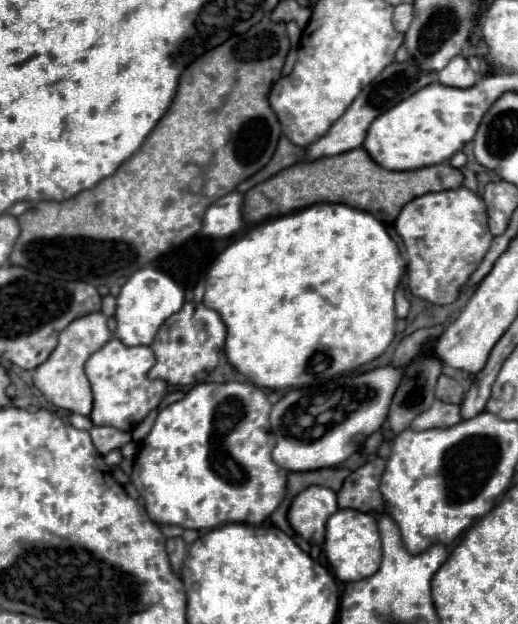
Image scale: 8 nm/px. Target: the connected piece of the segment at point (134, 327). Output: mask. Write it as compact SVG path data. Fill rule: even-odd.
M157 267L142 268L130 276L118 294L116 338L122 340L122 344L126 346L150 344L162 322L174 312L178 312L182 306L184 290L169 274Z

